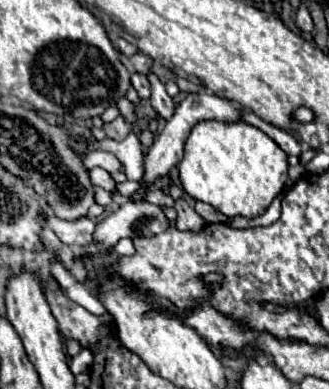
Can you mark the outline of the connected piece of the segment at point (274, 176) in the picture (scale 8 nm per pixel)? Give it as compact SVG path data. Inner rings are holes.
M203 120L191 130L185 142L179 178L191 198L211 204L229 218L253 218L263 214L283 190L287 182L287 154L265 132L243 120Z

